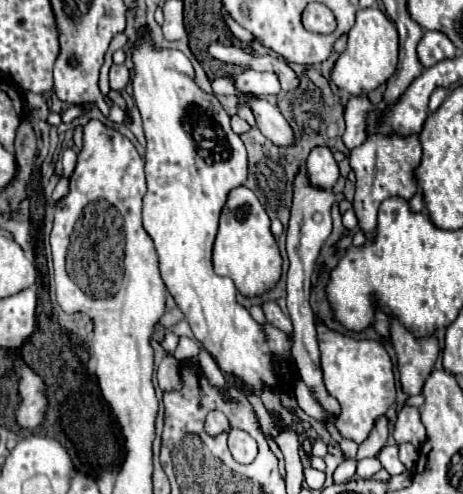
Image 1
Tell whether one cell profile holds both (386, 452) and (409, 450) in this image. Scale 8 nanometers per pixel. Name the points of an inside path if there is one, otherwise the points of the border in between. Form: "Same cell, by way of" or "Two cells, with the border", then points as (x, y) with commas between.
Two cells, with the border (398, 446), (398, 458), (400, 459), (400, 464), (402, 464), (402, 466), (405, 466), (407, 471)

